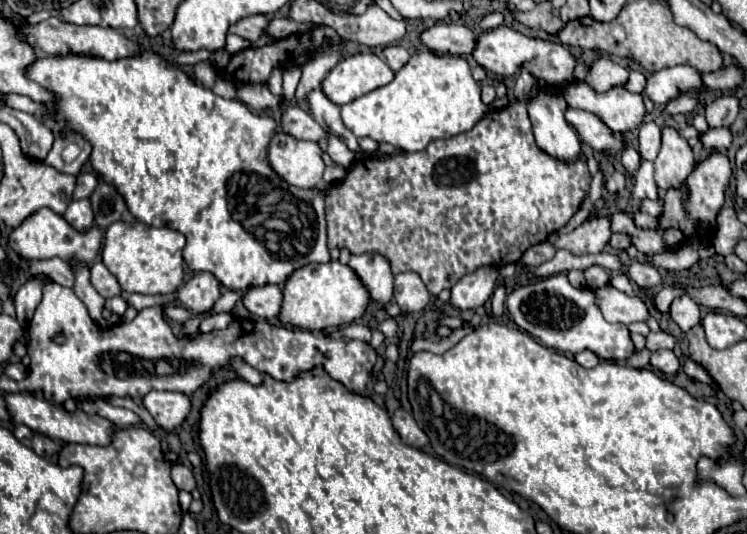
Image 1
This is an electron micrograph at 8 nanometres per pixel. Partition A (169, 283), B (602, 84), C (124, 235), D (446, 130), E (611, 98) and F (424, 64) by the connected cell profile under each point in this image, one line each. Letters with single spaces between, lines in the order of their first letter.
A C
B
D F
E

